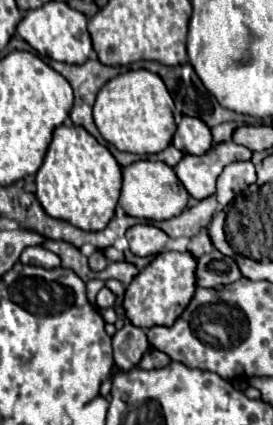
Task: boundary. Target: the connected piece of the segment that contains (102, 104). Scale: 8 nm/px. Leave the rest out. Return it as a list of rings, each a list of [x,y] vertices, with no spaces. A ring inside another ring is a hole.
[[[130,70],[112,78],[98,92],[94,104],[94,122],[100,134],[118,150],[134,154],[154,154],[164,150],[174,136],[177,125],[173,115],[174,101],[162,78],[148,70]]]

